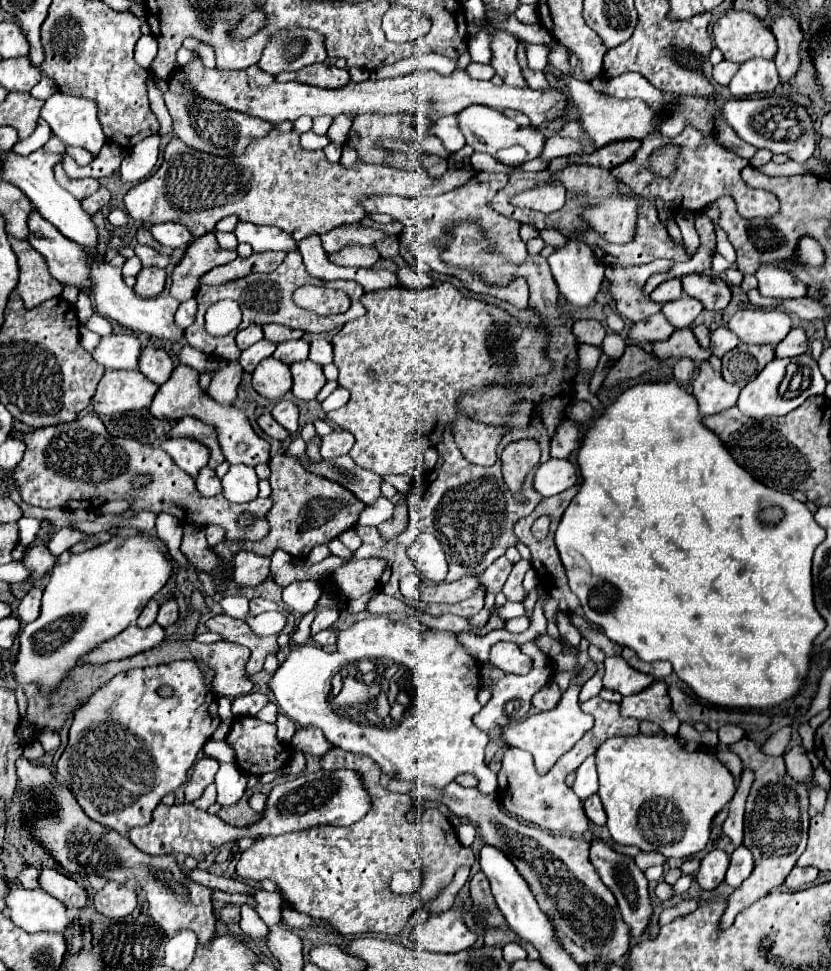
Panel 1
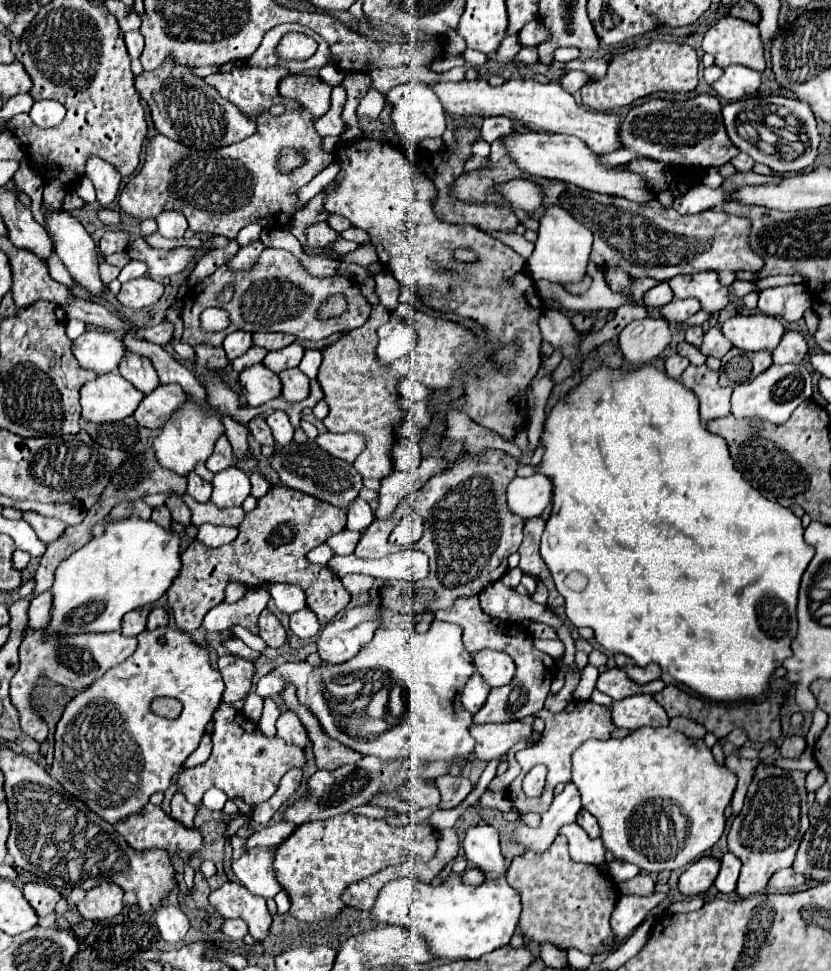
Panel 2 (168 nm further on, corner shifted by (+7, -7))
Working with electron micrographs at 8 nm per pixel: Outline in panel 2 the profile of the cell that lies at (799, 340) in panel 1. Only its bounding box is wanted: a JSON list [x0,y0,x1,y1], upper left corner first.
[773,332,809,364]

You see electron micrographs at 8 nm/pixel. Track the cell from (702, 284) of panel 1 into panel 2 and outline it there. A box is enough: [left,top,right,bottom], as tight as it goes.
[669,272,729,314]

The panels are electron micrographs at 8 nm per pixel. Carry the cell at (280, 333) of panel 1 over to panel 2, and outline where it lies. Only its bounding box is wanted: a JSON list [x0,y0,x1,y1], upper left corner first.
[253,334,295,350]

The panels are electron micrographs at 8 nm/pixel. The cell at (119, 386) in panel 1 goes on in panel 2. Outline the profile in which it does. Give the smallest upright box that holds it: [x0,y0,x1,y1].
[81,374,143,424]

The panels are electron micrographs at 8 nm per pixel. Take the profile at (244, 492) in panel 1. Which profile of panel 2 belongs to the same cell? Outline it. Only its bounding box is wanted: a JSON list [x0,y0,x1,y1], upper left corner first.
[211,468,251,508]

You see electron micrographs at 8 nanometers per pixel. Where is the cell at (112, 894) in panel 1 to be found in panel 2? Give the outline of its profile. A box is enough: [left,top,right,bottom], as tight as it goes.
[77,882,123,920]

